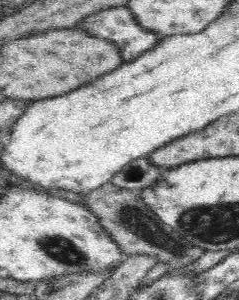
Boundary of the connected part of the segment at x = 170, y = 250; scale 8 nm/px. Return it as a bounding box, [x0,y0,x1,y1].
[80,181,205,269]

